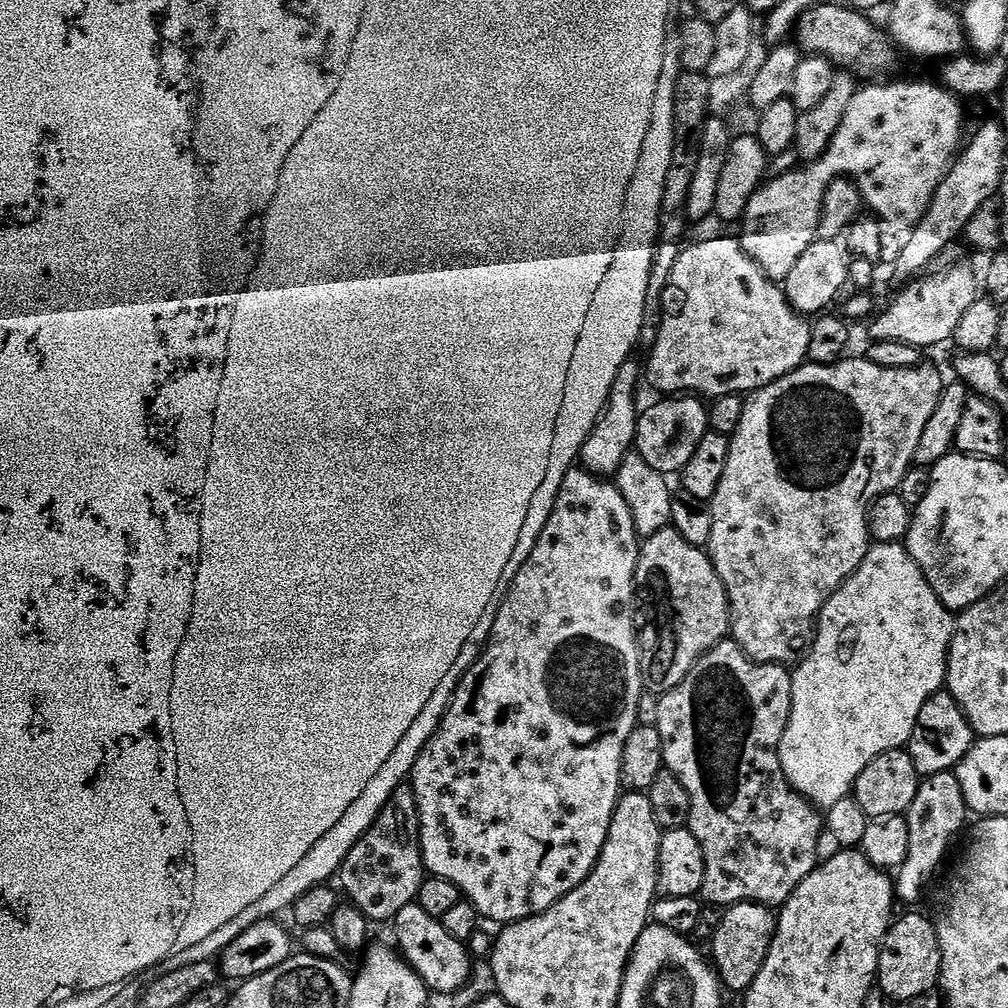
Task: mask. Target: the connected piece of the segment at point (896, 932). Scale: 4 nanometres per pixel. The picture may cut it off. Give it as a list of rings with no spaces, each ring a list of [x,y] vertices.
[[[916,910],[909,916],[895,921],[884,936],[880,945],[880,971],[878,973],[878,988],[889,1001],[916,1000],[924,996],[932,987],[940,984],[940,939],[936,933],[935,923],[924,916],[919,916]]]

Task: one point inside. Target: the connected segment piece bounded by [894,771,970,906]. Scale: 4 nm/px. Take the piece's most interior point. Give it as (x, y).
(939, 811)

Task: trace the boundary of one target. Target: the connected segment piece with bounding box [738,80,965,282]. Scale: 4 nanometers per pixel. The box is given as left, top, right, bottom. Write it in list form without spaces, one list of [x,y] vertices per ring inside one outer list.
[[[896,80],[893,84],[876,84],[880,82],[872,82],[869,88],[861,87],[850,102],[850,110],[846,110],[846,118],[842,120],[842,126],[838,130],[838,134],[834,134],[834,138],[830,142],[830,146],[822,156],[817,160],[805,163],[803,166],[796,167],[792,172],[782,174],[781,177],[769,179],[761,184],[760,188],[754,194],[754,198],[750,198],[750,206],[746,206],[746,214],[742,221],[744,233],[739,233],[738,239],[746,250],[750,258],[754,258],[754,262],[758,262],[758,266],[772,280],[782,282],[786,278],[790,278],[790,270],[794,270],[794,266],[802,258],[802,254],[806,254],[806,250],[810,250],[810,246],[816,241],[820,235],[820,212],[824,209],[824,195],[830,186],[830,182],[841,178],[851,178],[856,181],[860,188],[860,193],[864,199],[865,205],[869,209],[873,208],[875,215],[879,217],[885,225],[901,224],[904,230],[911,230],[920,223],[920,219],[926,214],[926,210],[930,206],[930,202],[934,198],[934,194],[938,190],[938,186],[943,182],[945,174],[948,173],[952,166],[952,161],[956,159],[962,148],[964,136],[964,108],[961,97],[954,92],[949,92],[947,88],[939,83],[931,84],[928,80]]]

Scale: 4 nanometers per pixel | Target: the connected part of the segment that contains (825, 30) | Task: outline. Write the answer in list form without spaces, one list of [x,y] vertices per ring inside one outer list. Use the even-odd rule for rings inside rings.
[[[821,2],[817,8],[811,8],[800,18],[800,23],[794,29],[795,39],[805,53],[814,56],[824,56],[833,64],[844,70],[856,70],[860,64],[859,75],[876,78],[879,72],[884,72],[896,60],[898,55],[893,41],[887,31],[879,32],[871,24],[869,17],[863,12],[844,4],[828,4]]]

